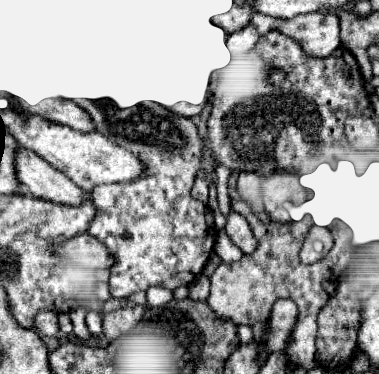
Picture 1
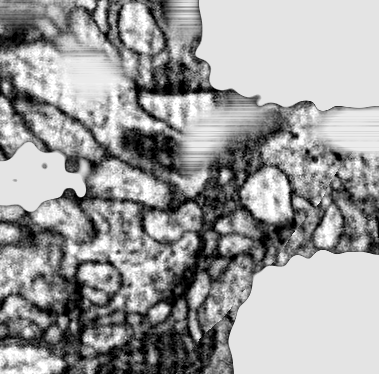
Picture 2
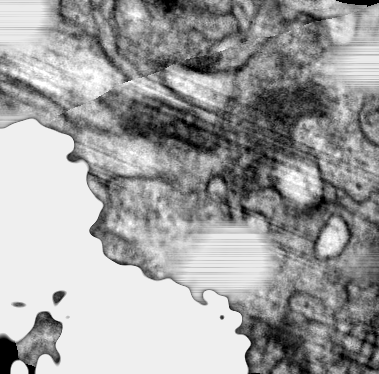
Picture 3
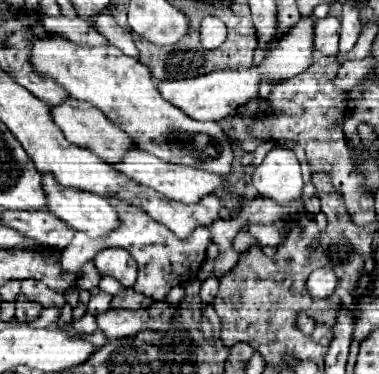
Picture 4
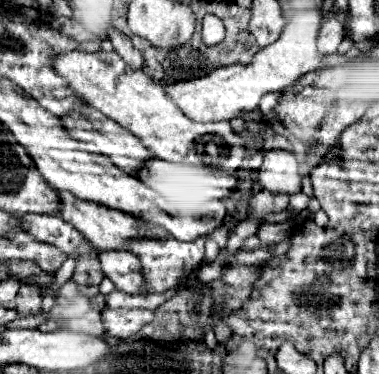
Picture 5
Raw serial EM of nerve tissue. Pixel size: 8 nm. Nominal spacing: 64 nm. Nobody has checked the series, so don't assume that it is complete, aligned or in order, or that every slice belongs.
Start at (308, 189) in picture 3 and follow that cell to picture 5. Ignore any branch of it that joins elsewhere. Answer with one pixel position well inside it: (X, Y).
(278, 174)

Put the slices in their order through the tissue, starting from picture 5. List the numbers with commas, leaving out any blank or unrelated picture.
5, 4, 2, 3, 1

